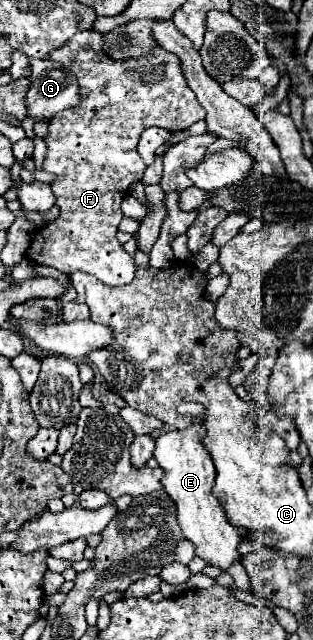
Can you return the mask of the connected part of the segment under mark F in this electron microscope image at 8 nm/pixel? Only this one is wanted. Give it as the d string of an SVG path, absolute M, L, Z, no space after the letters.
M96 29L78 31L78 35L74 35L62 47L50 53L50 61L58 61L66 65L78 77L82 103L74 109L62 111L48 123L48 139L46 139L48 155L44 159L42 169L58 177L50 185L56 195L56 205L60 207L60 217L50 225L34 229L32 243L26 255L38 265L50 265L64 273L82 269L98 277L106 285L126 285L134 279L136 265L134 259L124 251L122 243L116 239L116 231L118 231L118 223L122 221L120 203L130 193L128 185L140 181L146 169L142 157L136 151L138 137L146 127L182 131L192 123L204 119L206 111L202 111L202 105L198 103L198 99L194 99L190 87L186 87L178 57L162 49L160 43L154 45L154 55L146 55L146 59L126 59L126 63L122 63L110 59L108 55L102 55L102 39L104 33Z

